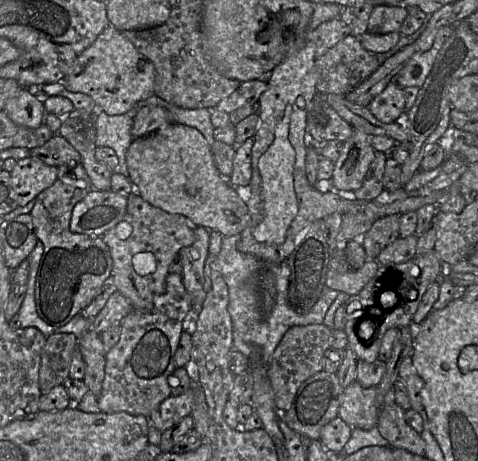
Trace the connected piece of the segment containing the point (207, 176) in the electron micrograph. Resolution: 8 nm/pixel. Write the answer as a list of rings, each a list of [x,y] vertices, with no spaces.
[[[169,122],[144,137],[134,138],[126,153],[126,164],[129,179],[140,197],[168,213],[183,215],[195,226],[203,226],[226,237],[240,235],[250,221],[247,203],[241,199],[236,187],[230,184],[229,178],[221,175],[206,138],[193,127]]]

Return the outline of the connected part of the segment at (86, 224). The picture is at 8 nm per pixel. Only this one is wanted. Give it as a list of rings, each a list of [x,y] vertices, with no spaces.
[[[89,190],[84,199],[73,208],[70,230],[73,233],[102,236],[107,230],[123,221],[127,210],[128,197],[111,190]]]

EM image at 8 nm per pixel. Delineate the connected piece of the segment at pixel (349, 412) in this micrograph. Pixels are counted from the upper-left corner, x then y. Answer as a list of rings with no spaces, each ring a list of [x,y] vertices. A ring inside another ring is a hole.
[[[353,381],[341,396],[338,417],[352,428],[370,430],[377,426],[383,402],[378,401],[377,387],[363,388]]]

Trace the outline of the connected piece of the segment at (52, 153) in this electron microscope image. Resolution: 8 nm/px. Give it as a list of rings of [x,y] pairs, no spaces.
[[[54,134],[42,146],[30,149],[30,156],[39,158],[49,166],[74,167],[81,164],[79,152],[59,134]]]

